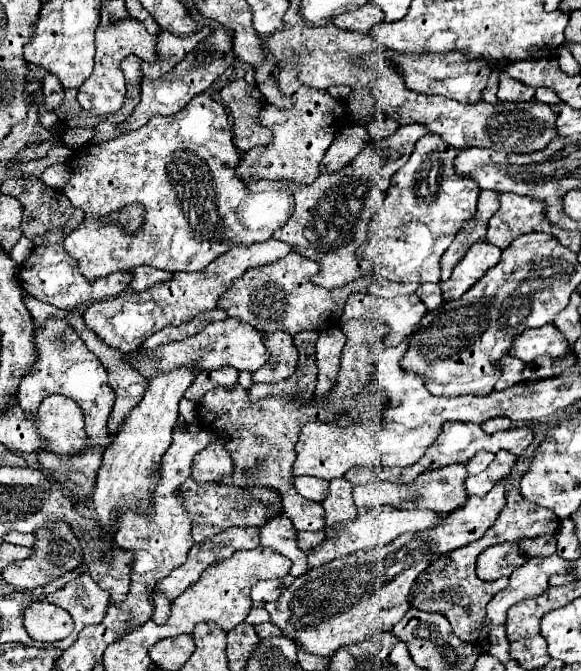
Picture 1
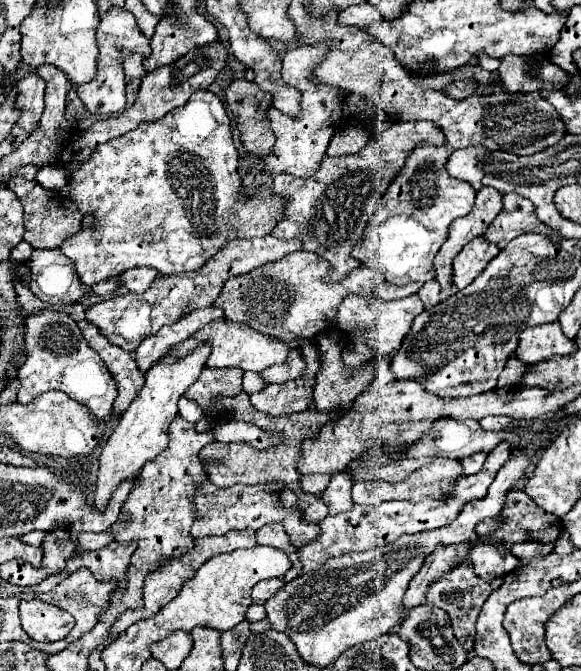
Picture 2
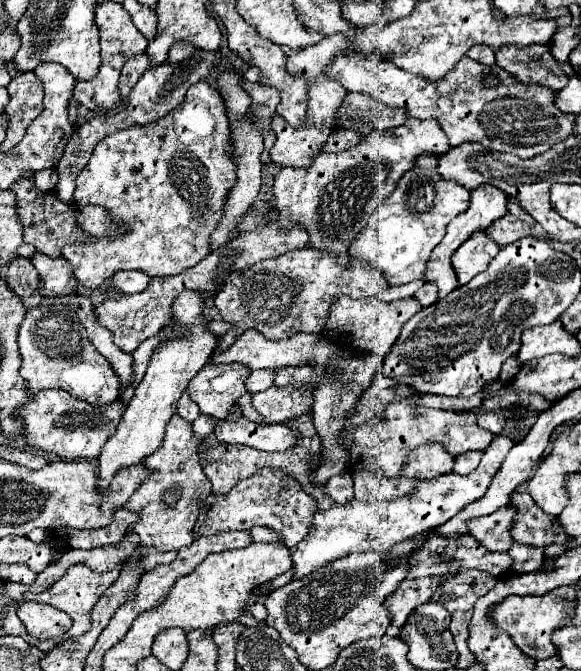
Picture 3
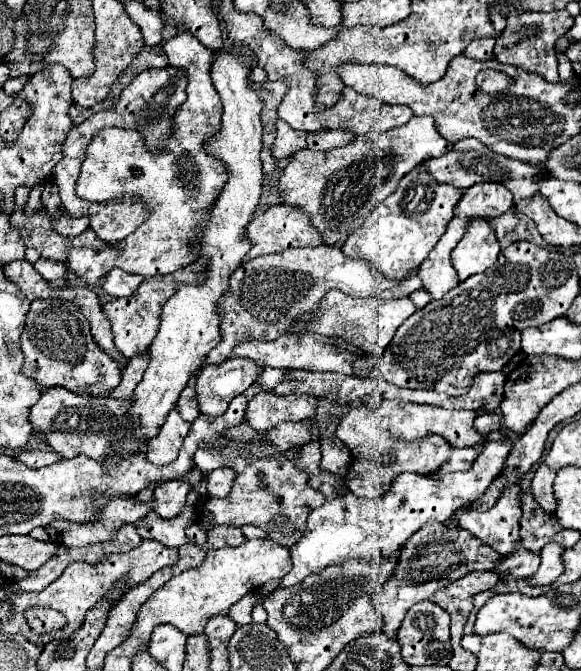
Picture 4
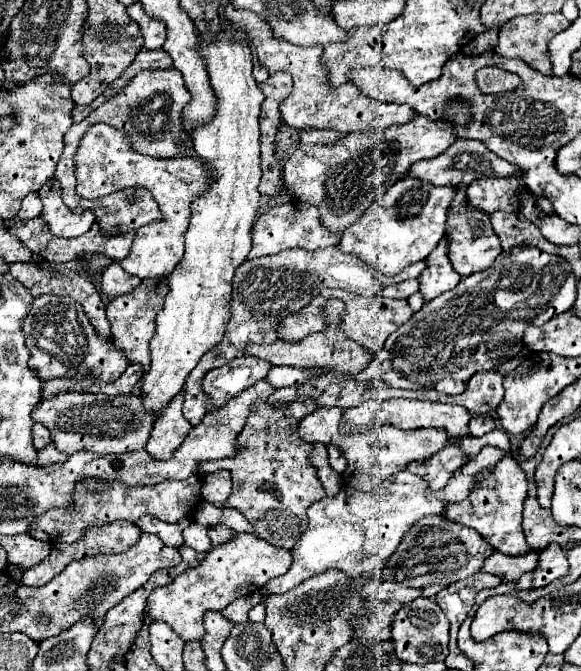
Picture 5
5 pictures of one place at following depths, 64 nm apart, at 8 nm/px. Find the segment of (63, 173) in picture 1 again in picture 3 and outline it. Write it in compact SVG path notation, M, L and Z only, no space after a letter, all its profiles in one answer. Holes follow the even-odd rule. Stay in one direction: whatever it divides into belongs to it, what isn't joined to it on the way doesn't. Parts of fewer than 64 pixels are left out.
M44 170L44 172L38 172L34 176L35 186L38 190L52 191L56 188L56 180L58 180L58 174L54 170Z

